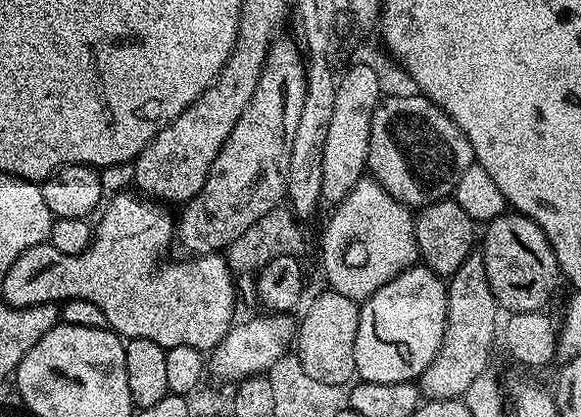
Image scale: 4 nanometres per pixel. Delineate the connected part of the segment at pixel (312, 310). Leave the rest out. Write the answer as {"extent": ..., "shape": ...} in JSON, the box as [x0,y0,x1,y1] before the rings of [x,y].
{"extent":[297,290,360,385],"shape":[[[326,290],[311,305],[306,305],[307,313],[297,324],[297,355],[300,366],[309,378],[319,383],[350,385],[356,379],[353,346],[357,342],[357,322],[360,305],[356,301],[345,298],[345,294],[337,294]]]}

